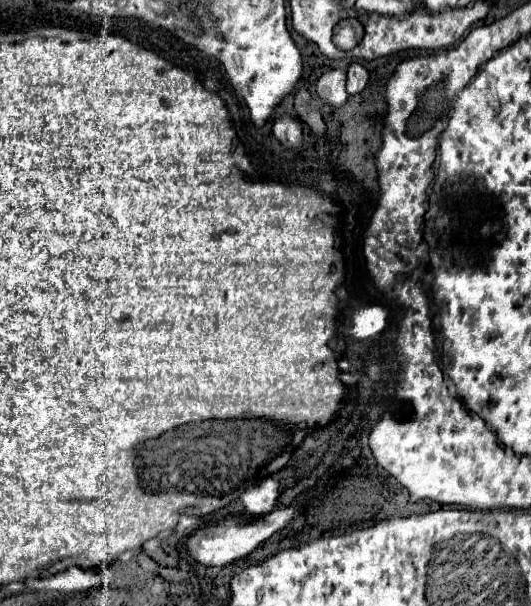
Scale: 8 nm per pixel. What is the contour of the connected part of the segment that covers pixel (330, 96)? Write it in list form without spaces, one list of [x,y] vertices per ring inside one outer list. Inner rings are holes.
[[[333,68],[327,70],[319,80],[317,80],[317,96],[323,102],[329,102],[333,106],[343,106],[347,100],[347,90],[345,90],[345,70]]]

